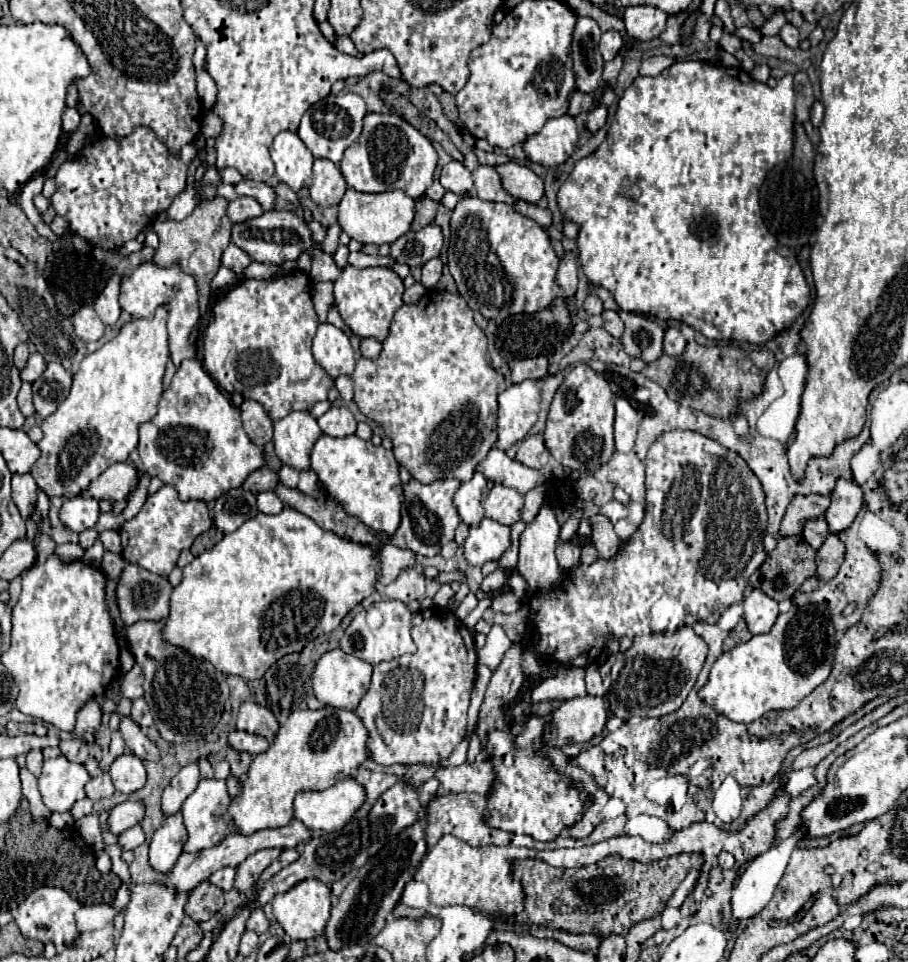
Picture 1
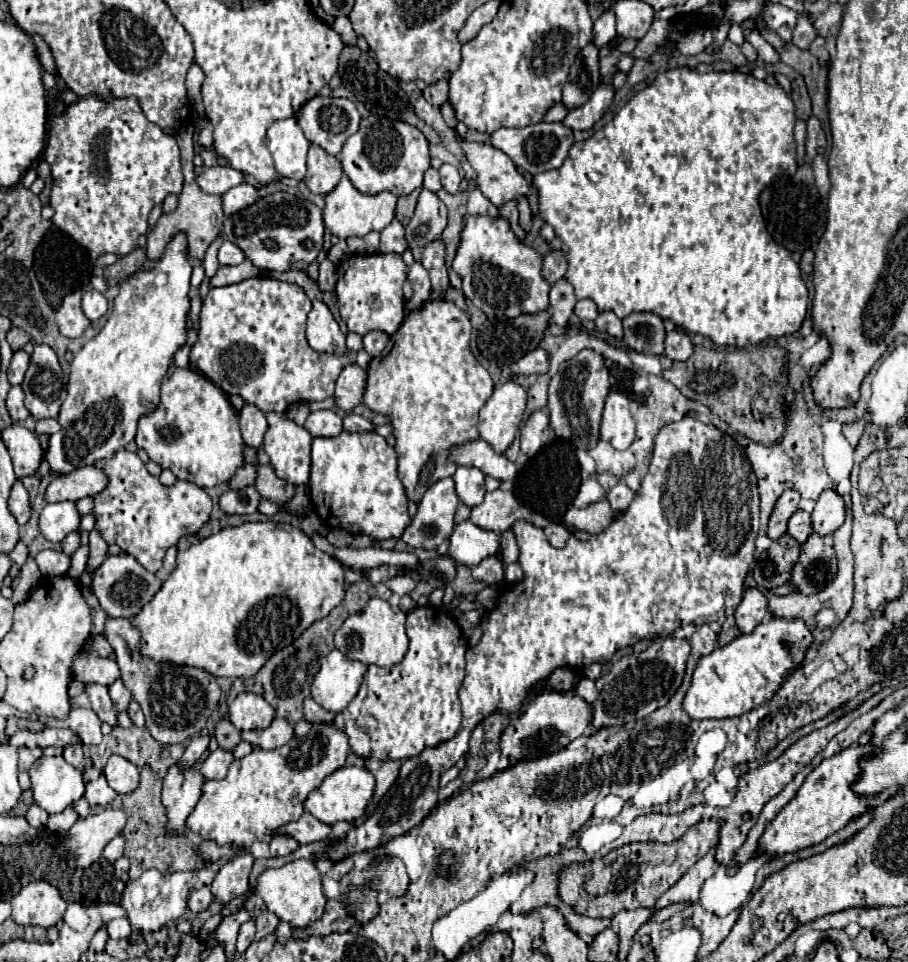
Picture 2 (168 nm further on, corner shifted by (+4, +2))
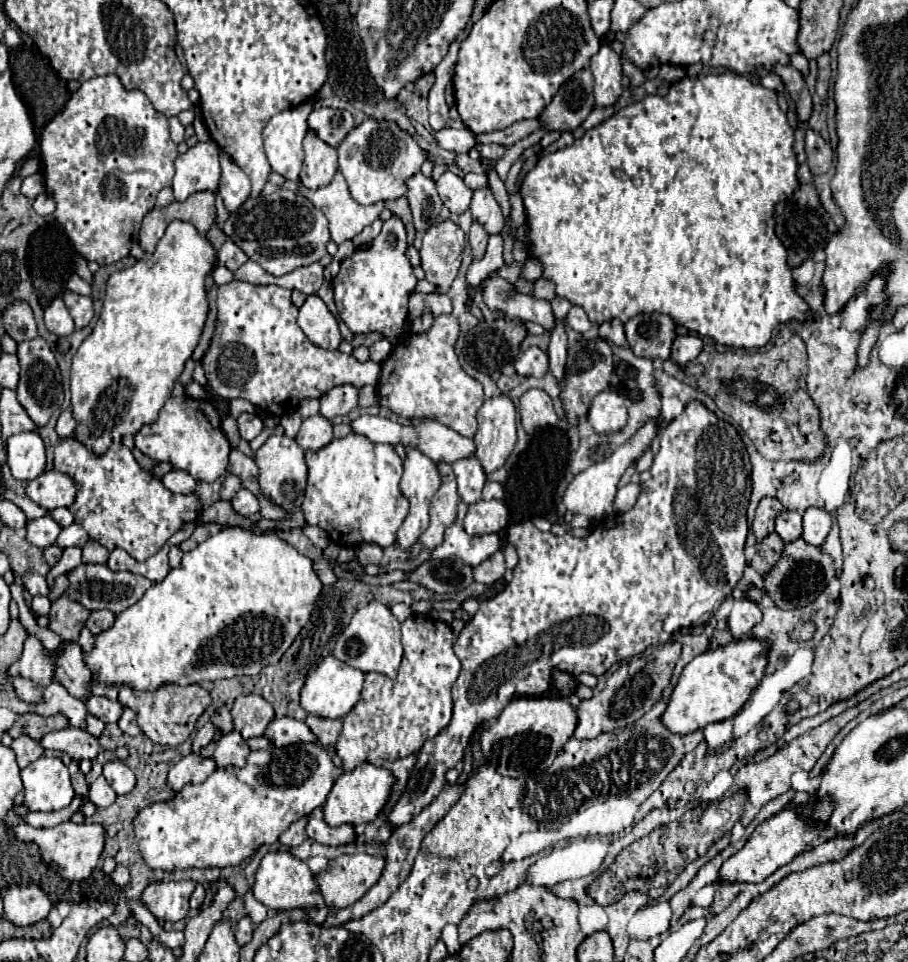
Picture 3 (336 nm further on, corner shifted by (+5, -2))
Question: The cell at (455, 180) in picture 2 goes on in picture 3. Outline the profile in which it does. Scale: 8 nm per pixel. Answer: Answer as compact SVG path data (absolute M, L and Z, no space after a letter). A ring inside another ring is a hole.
M446 170L440 176L440 180L436 182L436 186L438 186L438 194L440 194L444 206L450 212L462 214L464 210L468 210L472 190L462 182L462 178L454 170Z

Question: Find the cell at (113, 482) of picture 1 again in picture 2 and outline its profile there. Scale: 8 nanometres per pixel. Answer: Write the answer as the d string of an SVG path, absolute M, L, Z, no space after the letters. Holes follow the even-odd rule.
M95 466L75 468L69 474L59 474L45 490L47 502L75 502L85 496L95 496L105 488L105 474Z

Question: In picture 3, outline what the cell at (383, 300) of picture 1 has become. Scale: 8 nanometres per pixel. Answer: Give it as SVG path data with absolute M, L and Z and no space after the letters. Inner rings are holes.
M392 216L384 222L382 232L372 240L370 248L356 250L350 258L342 260L340 272L332 280L334 302L344 324L354 334L380 332L390 342L396 342L402 336L408 320L408 296L418 282L404 256L406 246L404 224ZM390 236L394 236L394 240L390 240Z

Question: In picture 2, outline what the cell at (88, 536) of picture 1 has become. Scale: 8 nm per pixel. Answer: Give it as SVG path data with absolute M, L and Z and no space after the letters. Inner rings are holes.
M71 532L71 534L65 536L65 540L61 542L61 550L71 556L77 548L79 548L79 534L77 534L77 532Z

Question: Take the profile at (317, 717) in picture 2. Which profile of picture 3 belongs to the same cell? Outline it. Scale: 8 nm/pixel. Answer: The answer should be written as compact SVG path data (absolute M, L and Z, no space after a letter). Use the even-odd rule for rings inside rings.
M308 714L304 722L316 734L316 738L318 738L318 742L322 746L332 746L338 740L338 734L340 734L340 728L342 728L342 720L340 718L338 720L324 720L320 716Z

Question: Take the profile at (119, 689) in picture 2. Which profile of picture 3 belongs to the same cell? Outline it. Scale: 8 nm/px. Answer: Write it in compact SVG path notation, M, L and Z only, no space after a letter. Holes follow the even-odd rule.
M94 696L86 702L88 712L92 712L94 716L98 716L102 722L110 724L110 722L118 722L120 712L122 712L122 704L118 700L110 700L106 696Z

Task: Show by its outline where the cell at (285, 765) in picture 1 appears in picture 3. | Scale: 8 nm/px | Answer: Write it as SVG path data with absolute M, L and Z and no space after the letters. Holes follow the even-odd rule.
M320 742L294 744L284 748L284 752L280 752L280 748L252 751L246 758L244 768L218 768L212 776L208 776L206 782L188 784L172 800L152 804L138 812L134 830L140 854L150 868L162 868L168 872L184 870L190 866L238 866L242 860L250 858L262 844L274 844L292 822L310 816L312 810L320 808L328 798L328 792L332 790L334 770L336 766L330 758L330 752Z

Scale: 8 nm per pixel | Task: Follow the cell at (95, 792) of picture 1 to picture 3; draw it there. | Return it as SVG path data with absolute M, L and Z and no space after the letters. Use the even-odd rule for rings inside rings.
M100 776L94 784L90 784L90 792L88 792L88 800L96 806L96 808L106 808L116 800L116 792L110 788L110 784L106 782L104 776Z

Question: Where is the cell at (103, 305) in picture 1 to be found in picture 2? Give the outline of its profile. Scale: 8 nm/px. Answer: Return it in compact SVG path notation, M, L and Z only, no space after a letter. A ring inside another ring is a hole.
M87 290L83 294L83 300L81 300L81 308L83 308L83 314L93 322L93 320L99 320L105 312L107 312L107 298L97 292L97 290Z

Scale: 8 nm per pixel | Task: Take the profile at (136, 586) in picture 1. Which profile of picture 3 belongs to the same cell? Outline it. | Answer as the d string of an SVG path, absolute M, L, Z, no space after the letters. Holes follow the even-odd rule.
M80 564L70 572L68 594L88 610L110 610L114 614L120 614L124 608L136 604L150 586L150 580L134 572L112 572L106 564Z

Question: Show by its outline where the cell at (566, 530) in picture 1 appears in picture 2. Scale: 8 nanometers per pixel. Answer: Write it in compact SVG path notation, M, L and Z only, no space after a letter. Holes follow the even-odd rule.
M585 478L585 480L581 482L575 498L573 498L573 504L575 504L577 508L587 508L589 504L601 502L601 500L605 500L605 490L603 490L603 486L601 486L595 478Z

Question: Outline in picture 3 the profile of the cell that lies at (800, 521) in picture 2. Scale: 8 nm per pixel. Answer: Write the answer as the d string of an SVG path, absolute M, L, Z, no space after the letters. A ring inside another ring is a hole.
M784 510L778 518L776 518L776 534L784 540L784 542L792 542L802 538L802 516L798 512L790 512Z

